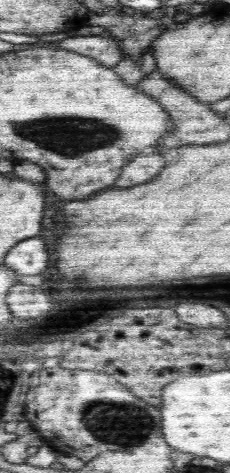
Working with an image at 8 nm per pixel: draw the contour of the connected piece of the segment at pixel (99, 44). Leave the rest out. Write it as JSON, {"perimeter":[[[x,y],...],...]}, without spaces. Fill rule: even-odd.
{"perimeter":[[[77,35],[66,37],[54,44],[56,47],[86,55],[106,67],[116,67],[122,61],[122,50],[114,38],[102,35]]]}

